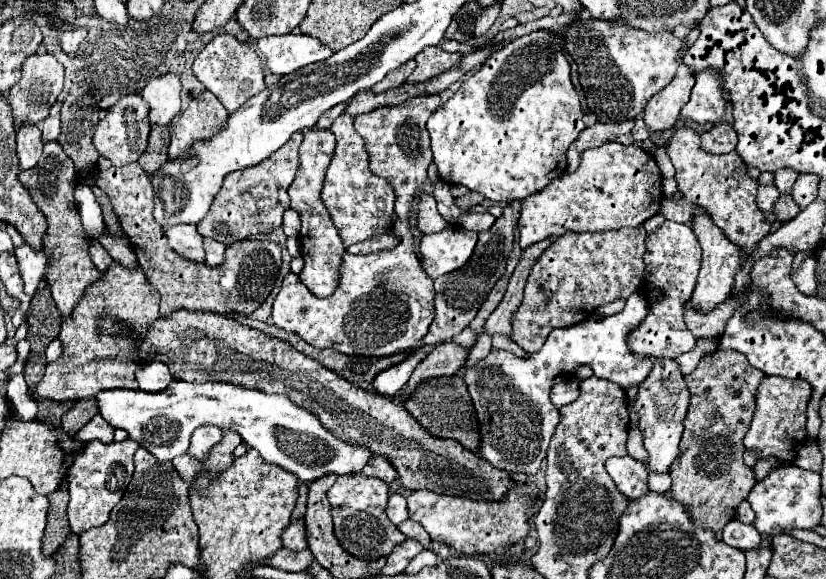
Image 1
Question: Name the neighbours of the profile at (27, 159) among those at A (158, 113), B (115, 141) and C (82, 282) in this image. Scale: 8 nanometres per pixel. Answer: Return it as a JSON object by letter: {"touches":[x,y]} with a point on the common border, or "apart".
{"A":"apart","B":"apart","C":{"touches":[37,160]}}

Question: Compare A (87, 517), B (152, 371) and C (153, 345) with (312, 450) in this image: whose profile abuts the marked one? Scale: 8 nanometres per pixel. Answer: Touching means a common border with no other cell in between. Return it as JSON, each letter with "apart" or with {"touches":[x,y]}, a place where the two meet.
{"A":{"touches":[134,441]},"B":{"touches":[156,391]},"C":{"touches":[289,399]}}

